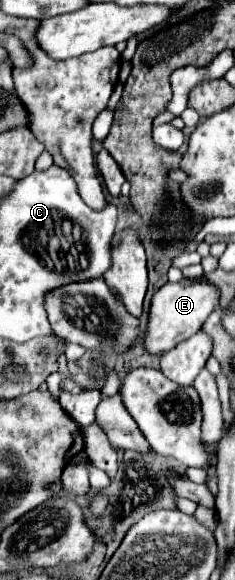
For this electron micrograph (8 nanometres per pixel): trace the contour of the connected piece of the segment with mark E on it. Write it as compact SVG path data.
M181 279L179 283L165 283L151 301L145 349L153 355L167 353L177 343L195 335L207 317L219 307L219 289L203 279Z

